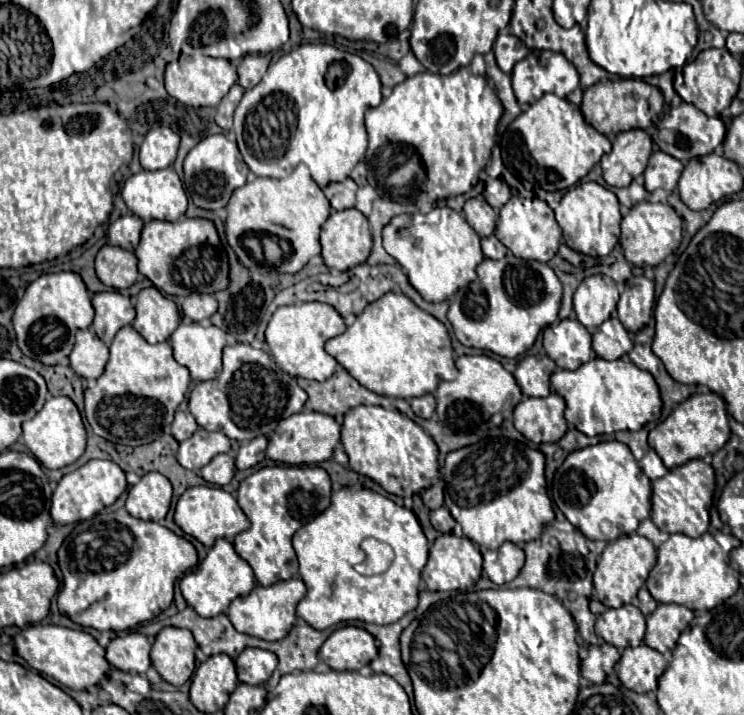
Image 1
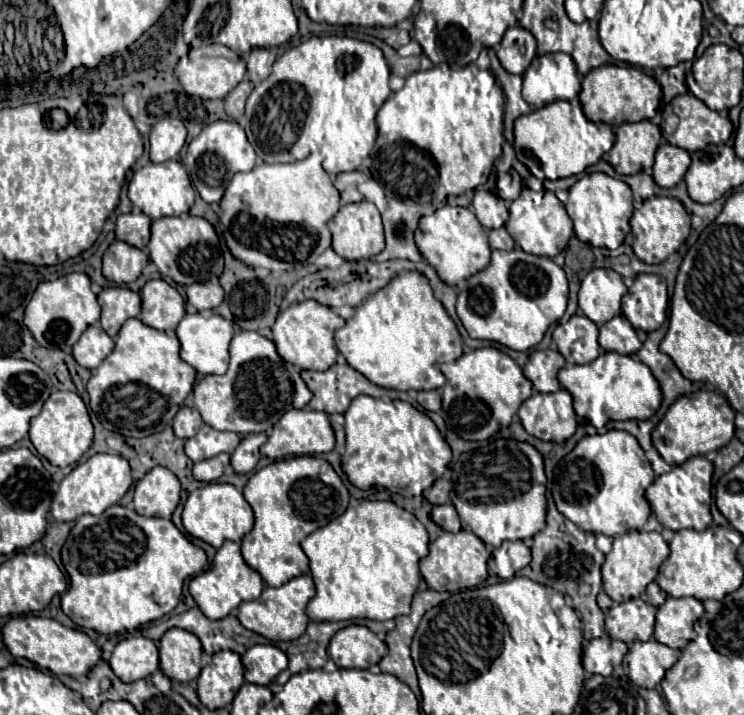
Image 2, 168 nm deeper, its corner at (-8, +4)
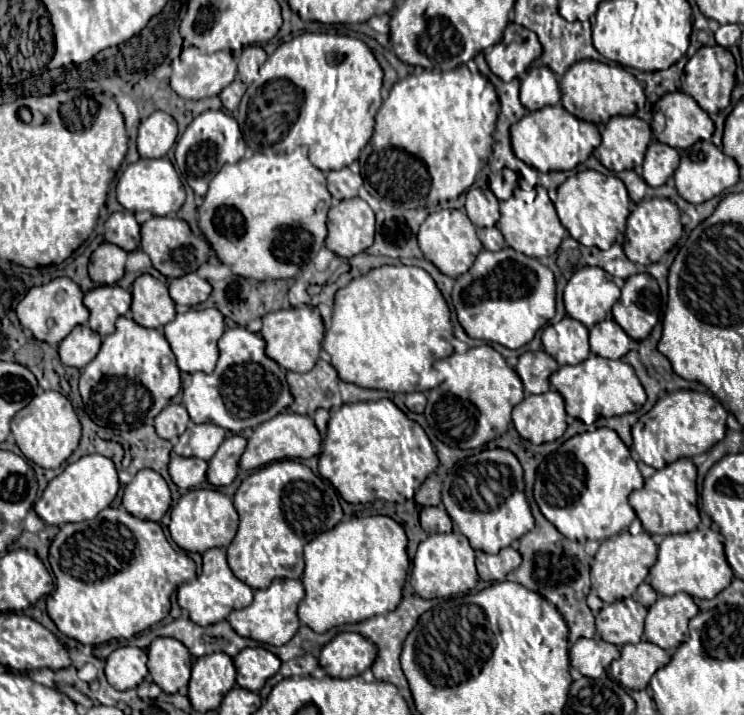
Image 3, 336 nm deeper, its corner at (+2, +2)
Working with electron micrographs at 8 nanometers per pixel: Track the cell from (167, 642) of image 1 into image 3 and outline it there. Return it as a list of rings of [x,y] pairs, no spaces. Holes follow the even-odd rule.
[[[155,638],[149,652],[149,674],[153,682],[167,694],[175,694],[187,686],[191,676],[191,654],[175,638]]]

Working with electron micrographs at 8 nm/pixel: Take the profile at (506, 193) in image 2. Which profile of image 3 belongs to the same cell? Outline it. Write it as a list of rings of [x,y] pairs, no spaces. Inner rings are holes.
[[[503,168],[495,174],[491,174],[489,178],[489,186],[493,190],[493,194],[499,198],[499,200],[507,200],[518,184],[517,172],[509,170],[509,168]]]

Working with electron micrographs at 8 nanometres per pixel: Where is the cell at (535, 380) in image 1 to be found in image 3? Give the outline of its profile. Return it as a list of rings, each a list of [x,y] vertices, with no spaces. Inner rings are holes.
[[[537,350],[521,354],[515,370],[527,392],[543,394],[545,390],[549,390],[549,376],[559,370],[559,364],[543,350]]]

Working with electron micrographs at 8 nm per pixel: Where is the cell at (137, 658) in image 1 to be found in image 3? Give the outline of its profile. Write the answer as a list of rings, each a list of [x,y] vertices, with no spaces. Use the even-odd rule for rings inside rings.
[[[133,646],[117,648],[105,662],[105,676],[115,690],[137,688],[147,676],[147,652]]]

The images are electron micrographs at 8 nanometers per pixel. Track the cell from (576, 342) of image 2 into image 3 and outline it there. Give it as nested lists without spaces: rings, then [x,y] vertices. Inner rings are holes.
[[[565,316],[557,324],[547,325],[541,340],[543,350],[553,356],[559,366],[579,364],[591,354],[589,330],[570,316]]]

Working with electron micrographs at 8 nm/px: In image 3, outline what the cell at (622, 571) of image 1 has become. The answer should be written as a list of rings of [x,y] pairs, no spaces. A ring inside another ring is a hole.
[[[635,518],[627,530],[605,540],[591,564],[591,588],[603,602],[615,602],[629,598],[637,586],[647,578],[649,568],[657,562],[657,546],[643,529],[639,518]]]

